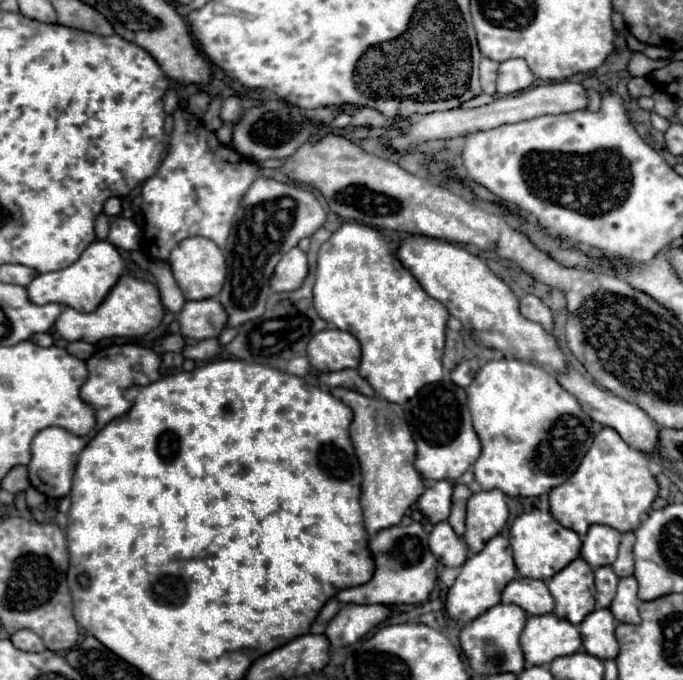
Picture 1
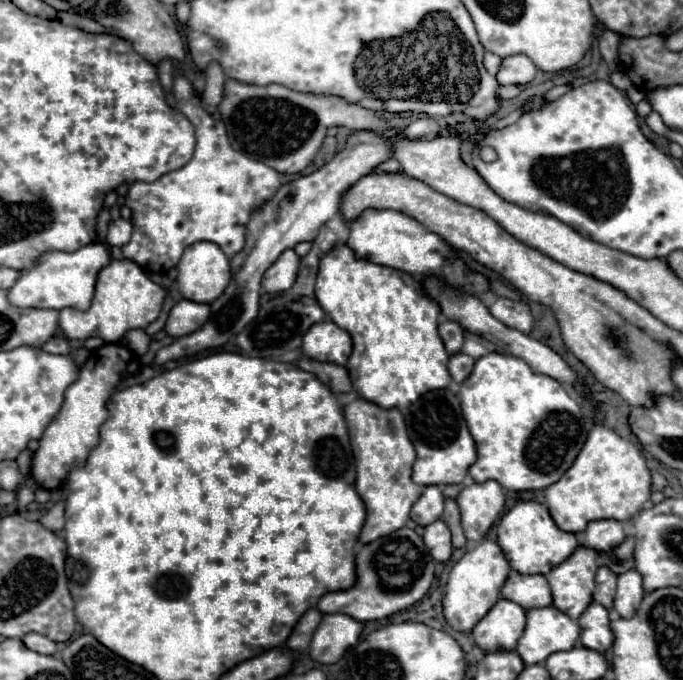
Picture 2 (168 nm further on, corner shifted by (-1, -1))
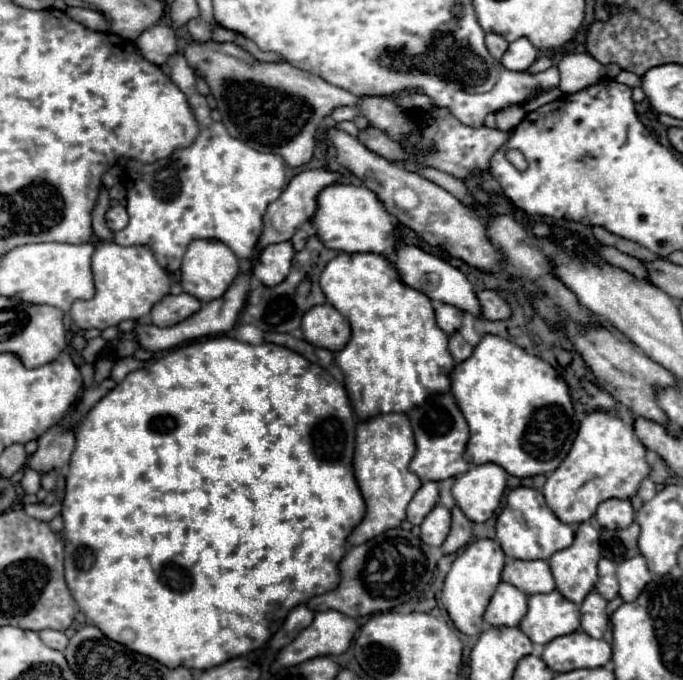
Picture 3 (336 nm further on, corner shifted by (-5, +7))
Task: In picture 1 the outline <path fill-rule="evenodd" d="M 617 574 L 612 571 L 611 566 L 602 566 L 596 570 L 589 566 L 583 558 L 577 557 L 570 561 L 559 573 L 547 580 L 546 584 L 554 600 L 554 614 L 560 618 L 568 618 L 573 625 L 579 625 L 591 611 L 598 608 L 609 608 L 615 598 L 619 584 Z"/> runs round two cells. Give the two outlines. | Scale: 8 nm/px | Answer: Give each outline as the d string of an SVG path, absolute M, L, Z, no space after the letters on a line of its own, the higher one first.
M581 556L570 561L559 573L554 573L546 584L553 596L554 614L568 618L573 625L579 625L597 608L594 569Z
M602 566L594 570L594 597L598 608L609 608L615 598L619 584L617 574L611 566Z

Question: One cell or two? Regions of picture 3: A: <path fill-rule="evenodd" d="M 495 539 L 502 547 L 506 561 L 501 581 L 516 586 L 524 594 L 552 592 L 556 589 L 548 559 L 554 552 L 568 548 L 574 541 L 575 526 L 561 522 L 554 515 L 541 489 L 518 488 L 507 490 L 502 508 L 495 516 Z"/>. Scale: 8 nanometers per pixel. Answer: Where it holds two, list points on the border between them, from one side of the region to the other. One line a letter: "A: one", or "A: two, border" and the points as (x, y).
A: two, border (506, 558), (539, 558), (547, 561)

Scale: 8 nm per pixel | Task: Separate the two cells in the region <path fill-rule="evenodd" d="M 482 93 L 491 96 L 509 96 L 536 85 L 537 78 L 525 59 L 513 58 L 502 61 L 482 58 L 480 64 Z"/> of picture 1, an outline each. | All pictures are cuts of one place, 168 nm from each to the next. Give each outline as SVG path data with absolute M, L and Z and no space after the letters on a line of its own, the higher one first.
M482 58L480 64L480 83L482 85L482 93L496 96L496 78L499 69L498 61L493 59Z
M525 59L502 61L496 78L496 96L509 96L536 85L537 78Z

